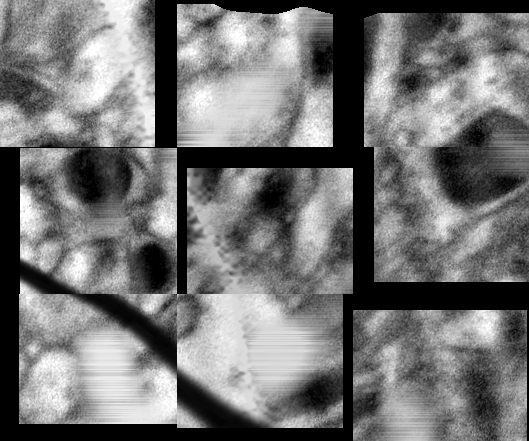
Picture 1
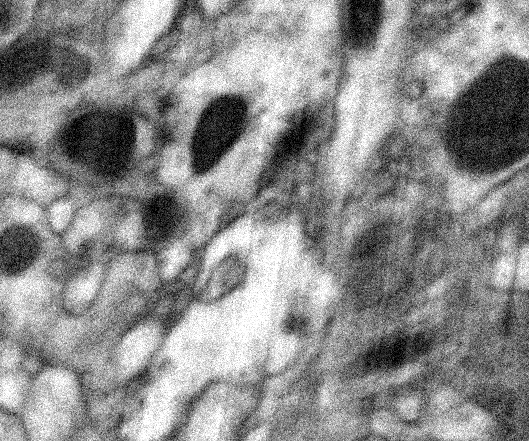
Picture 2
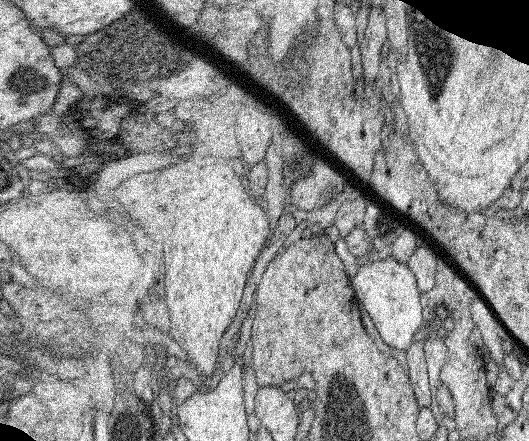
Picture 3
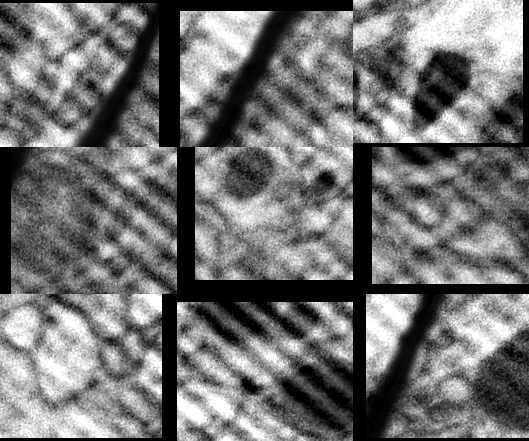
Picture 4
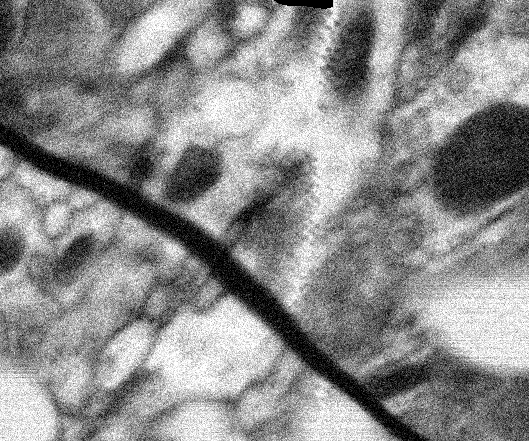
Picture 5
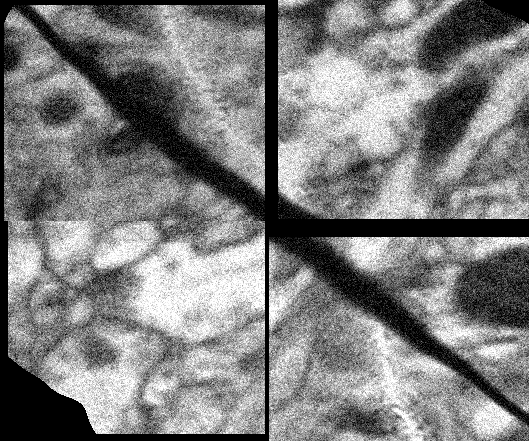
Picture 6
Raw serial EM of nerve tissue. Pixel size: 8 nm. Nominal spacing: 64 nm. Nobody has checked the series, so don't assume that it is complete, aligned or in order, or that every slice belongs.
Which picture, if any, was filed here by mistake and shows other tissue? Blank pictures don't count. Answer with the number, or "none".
3

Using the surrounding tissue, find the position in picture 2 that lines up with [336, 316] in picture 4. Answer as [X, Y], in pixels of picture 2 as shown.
[106, 67]

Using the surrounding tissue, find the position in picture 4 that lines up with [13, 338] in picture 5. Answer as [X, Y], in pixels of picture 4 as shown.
[258, 254]

